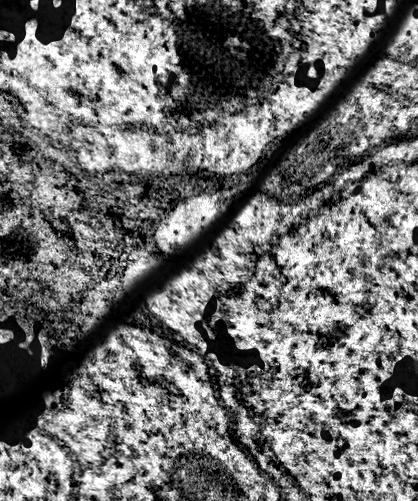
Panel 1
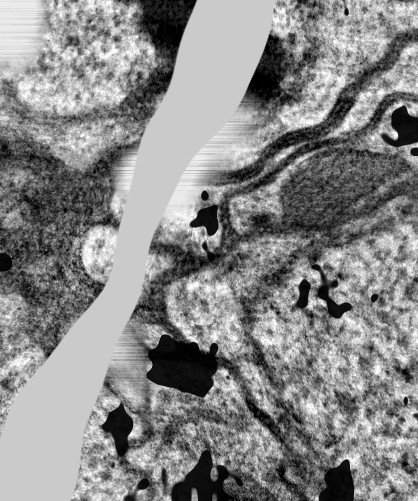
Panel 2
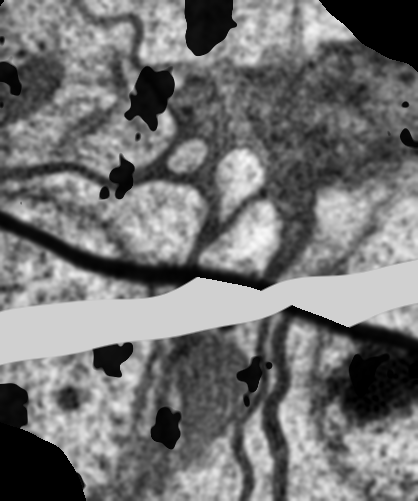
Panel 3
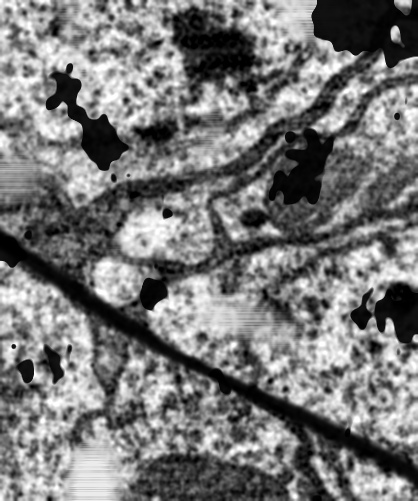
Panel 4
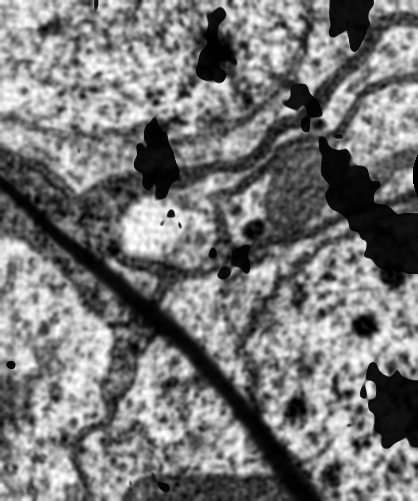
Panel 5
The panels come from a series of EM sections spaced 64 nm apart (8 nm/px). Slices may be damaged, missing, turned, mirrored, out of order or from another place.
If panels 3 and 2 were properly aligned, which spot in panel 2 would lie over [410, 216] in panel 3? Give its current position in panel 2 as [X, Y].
[41, 104]

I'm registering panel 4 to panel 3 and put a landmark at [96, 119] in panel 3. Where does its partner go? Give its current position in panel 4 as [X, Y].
[176, 402]

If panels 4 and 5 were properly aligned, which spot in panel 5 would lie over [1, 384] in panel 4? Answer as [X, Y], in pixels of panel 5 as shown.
[1, 399]

